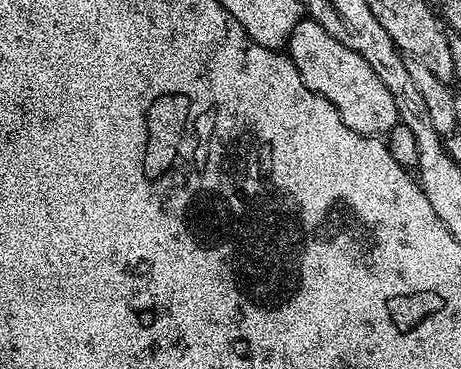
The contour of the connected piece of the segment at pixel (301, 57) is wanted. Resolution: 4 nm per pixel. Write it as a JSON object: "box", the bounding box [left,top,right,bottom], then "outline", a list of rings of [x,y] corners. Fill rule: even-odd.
{"box":[285,18,400,137],"outline":[[[304,18],[293,30],[285,45],[286,55],[297,66],[301,74],[301,82],[309,86],[321,98],[325,98],[341,114],[341,122],[349,126],[349,130],[357,130],[362,136],[386,137],[391,127],[400,123],[399,110],[393,94],[389,94],[389,86],[373,74],[373,66],[357,54],[357,50],[349,50],[329,30],[325,30],[316,20]]]}

